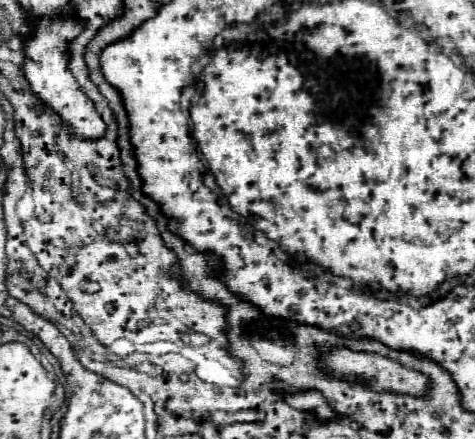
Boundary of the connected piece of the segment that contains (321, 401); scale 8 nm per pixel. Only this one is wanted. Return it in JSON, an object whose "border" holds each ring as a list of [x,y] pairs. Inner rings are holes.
{"border":[[[300,392],[300,394],[286,394],[286,402],[298,410],[314,410],[318,414],[320,420],[332,420],[334,416],[338,416],[326,402],[326,398],[316,392]]]}

